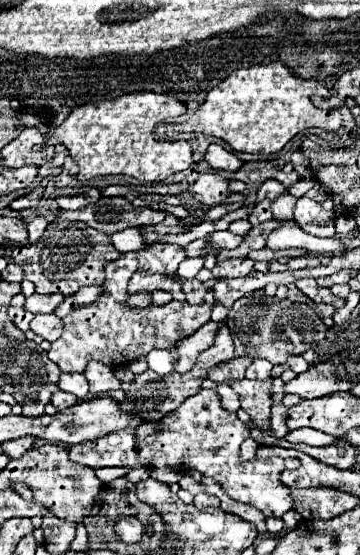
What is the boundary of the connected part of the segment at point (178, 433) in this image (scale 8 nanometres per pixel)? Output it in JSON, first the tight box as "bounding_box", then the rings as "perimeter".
{"bounding_box":[70,389,300,517],"perimeter":[[[202,389],[198,395],[188,397],[164,423],[142,423],[140,427],[132,429],[126,427],[124,431],[116,431],[102,439],[96,439],[86,445],[74,445],[70,449],[70,459],[74,463],[100,469],[100,467],[166,467],[178,473],[196,469],[206,477],[216,479],[228,497],[240,503],[248,503],[260,509],[266,517],[282,517],[286,511],[294,507],[290,497],[290,487],[282,485],[280,473],[286,469],[296,469],[300,465],[298,459],[280,459],[274,461],[266,459],[252,459],[240,461],[240,443],[248,439],[248,427],[236,417],[236,413],[226,411],[220,405],[220,397],[212,389]]]}

